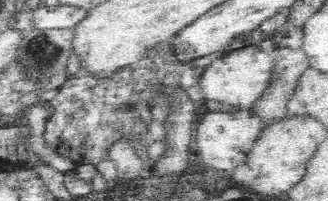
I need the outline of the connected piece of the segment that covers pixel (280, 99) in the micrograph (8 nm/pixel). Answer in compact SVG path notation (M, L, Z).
M278 47L273 52L273 55L275 57L275 63L270 85L267 91L262 95L262 98L251 108L254 109L252 113L262 117L262 119L266 119L266 123L274 123L278 117L287 117L286 103L289 103L300 76L310 67L309 60L301 47Z

